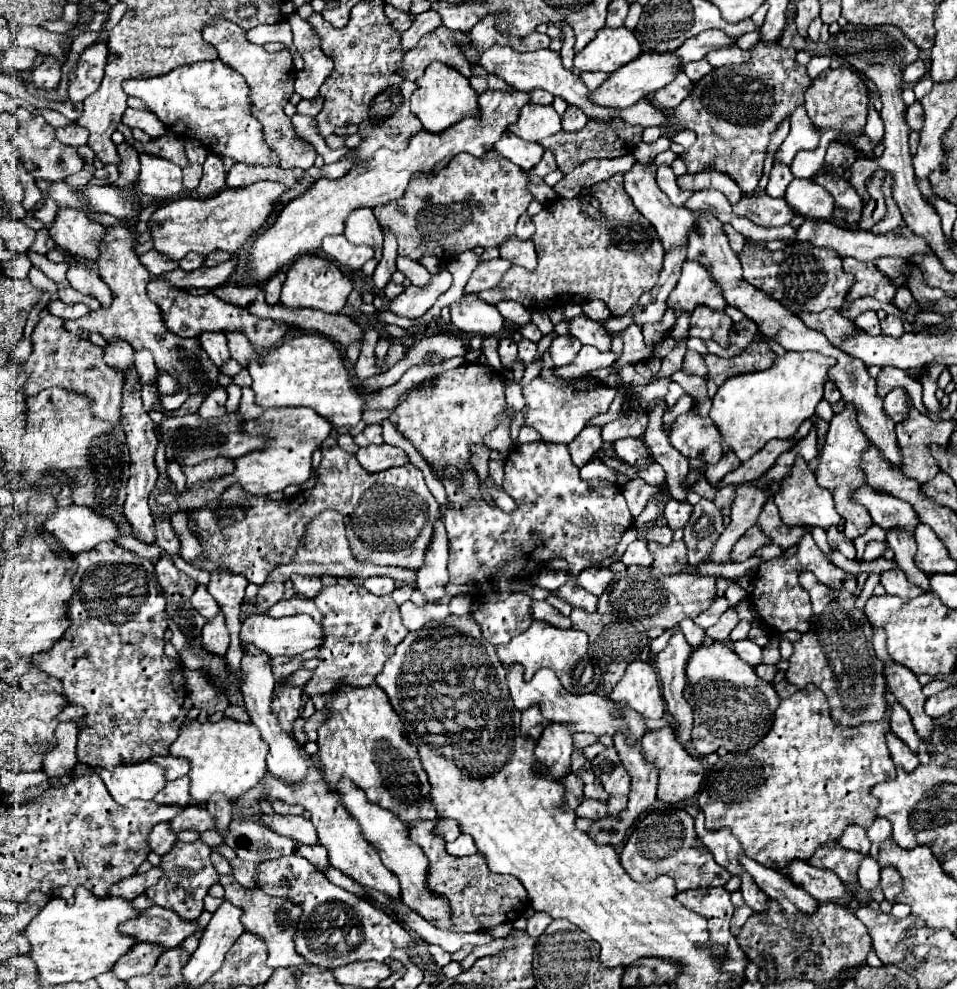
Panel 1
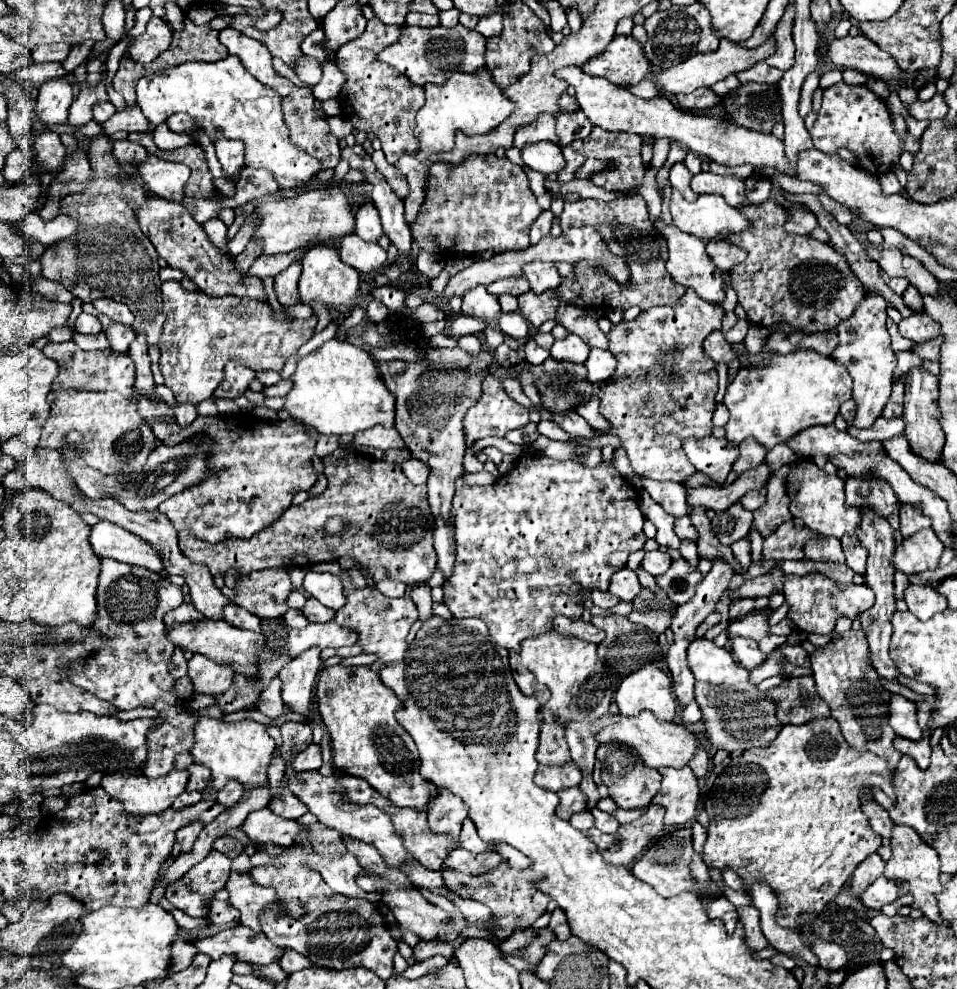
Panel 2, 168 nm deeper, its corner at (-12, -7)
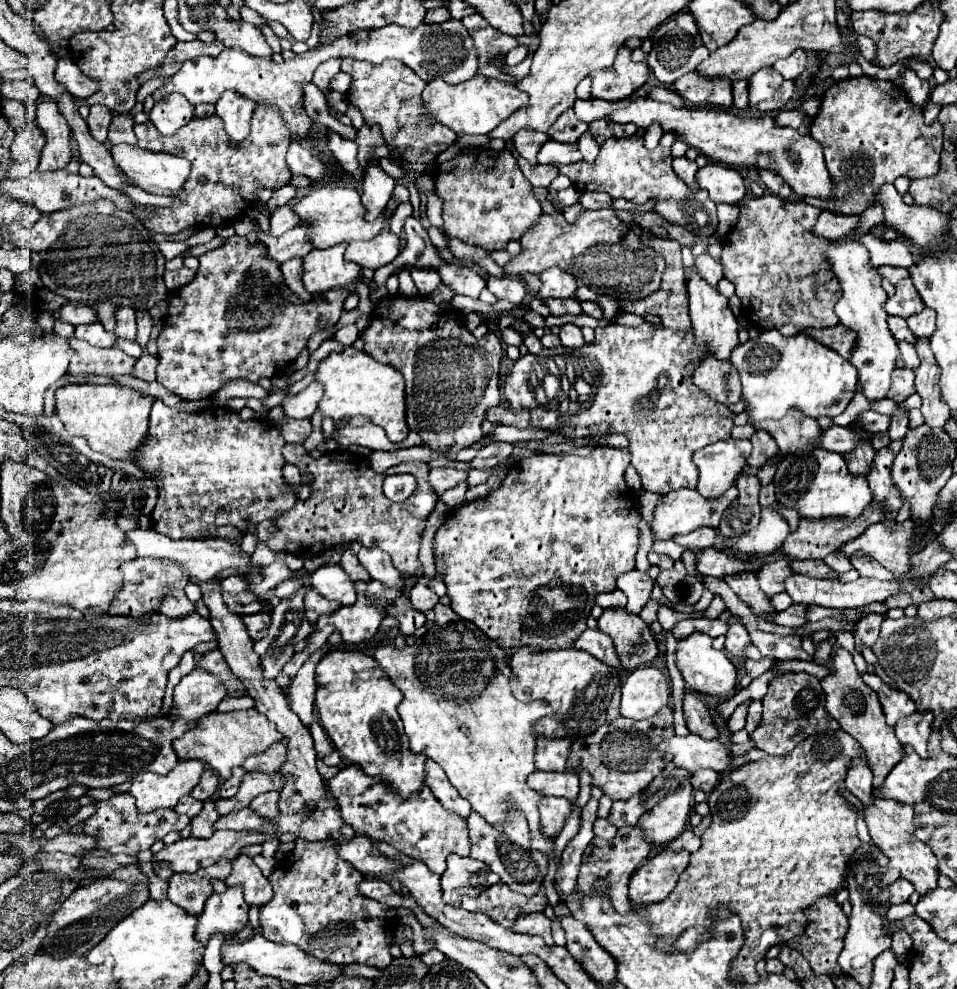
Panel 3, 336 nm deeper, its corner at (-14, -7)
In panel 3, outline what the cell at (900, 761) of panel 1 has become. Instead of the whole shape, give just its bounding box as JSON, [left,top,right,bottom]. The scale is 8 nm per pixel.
[895,714,933,758]

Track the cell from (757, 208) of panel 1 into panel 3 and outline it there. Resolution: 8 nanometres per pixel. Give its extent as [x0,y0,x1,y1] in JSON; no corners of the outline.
[811,210,859,240]

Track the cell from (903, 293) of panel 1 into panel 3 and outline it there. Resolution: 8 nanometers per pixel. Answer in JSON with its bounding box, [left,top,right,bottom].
[885,278,925,318]

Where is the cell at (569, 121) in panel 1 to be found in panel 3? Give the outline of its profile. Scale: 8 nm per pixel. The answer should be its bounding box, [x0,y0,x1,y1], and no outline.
[547,110,587,142]

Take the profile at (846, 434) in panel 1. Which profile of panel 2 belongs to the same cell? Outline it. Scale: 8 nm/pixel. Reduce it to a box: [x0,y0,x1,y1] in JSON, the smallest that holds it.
[833,288,897,428]

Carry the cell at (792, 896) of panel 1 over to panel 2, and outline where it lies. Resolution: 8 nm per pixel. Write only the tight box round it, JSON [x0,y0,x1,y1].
[813,942,849,972]

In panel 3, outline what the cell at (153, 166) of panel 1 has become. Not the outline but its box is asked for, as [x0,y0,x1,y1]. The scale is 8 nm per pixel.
[111,146,191,196]

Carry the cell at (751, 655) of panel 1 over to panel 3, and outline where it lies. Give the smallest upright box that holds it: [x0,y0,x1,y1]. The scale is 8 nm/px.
[725,622,751,658]

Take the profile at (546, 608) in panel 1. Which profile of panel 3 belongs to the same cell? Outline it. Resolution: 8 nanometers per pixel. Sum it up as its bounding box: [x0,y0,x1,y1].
[575,628,621,668]

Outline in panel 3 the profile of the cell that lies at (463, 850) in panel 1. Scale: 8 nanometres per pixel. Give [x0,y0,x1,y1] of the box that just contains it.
[441,854,499,906]

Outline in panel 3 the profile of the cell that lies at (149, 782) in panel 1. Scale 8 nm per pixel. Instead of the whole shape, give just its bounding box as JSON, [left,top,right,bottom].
[129,760,203,812]

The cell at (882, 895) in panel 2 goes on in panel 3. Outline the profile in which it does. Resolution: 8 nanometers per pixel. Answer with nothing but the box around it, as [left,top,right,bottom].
[887,878,915,906]

